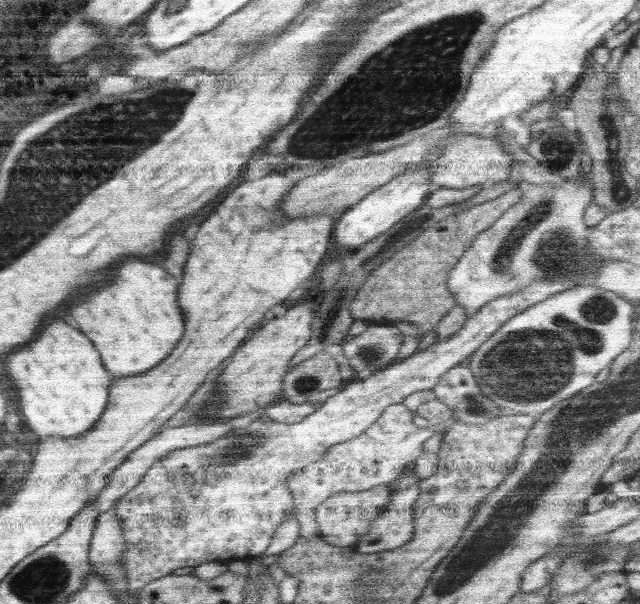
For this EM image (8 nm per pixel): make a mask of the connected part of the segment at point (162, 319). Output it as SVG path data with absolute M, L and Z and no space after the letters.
M122 260L108 284L72 300L70 316L97 348L108 372L118 378L143 374L161 363L182 338L185 324L177 303L178 287L176 277L156 264Z

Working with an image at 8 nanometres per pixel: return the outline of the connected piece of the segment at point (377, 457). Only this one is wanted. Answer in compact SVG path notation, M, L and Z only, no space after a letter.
M393 404L373 422L360 436L352 440L334 444L312 464L301 468L287 482L293 496L296 519L300 525L300 536L319 536L319 526L315 520L316 507L331 494L339 492L365 491L379 484L389 484L396 480L405 466L415 461L423 453L423 445L435 433L444 433L449 427L444 424L418 428L413 423L412 413L404 404Z

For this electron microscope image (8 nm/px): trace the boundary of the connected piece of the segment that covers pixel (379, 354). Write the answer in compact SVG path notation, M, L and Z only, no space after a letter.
M370 324L370 326L360 334L346 339L342 344L350 366L362 375L372 375L376 371L385 369L394 358L399 357L398 351L403 343L403 332L394 324Z

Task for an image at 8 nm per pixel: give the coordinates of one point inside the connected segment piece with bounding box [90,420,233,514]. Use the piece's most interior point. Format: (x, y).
(126, 476)

